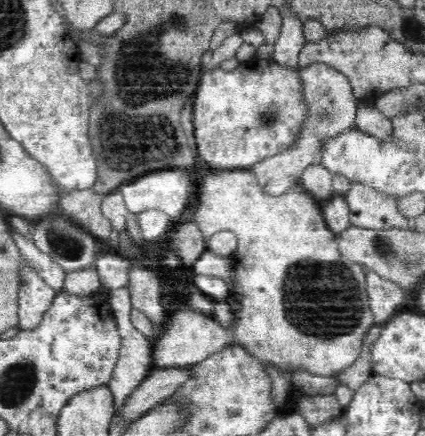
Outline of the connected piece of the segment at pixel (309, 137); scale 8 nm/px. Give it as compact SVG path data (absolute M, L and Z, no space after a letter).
M320 63L301 69L303 81L303 99L307 105L305 124L301 128L300 137L293 142L293 150L285 150L281 158L269 157L269 162L261 161L261 166L249 166L255 175L258 186L271 196L279 196L289 191L294 183L299 183L302 172L312 164L322 164L322 139L333 138L341 132L356 128L356 112L359 100L353 94L353 87L341 72L331 66Z

